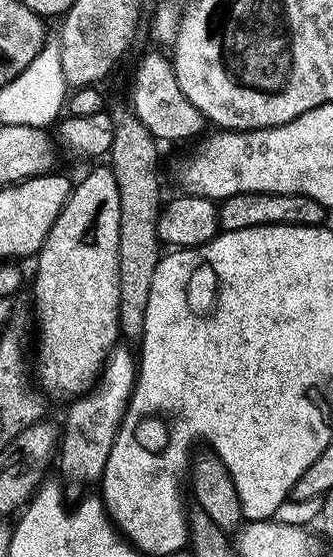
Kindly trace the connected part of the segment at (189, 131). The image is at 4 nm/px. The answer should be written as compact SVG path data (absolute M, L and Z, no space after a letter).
M147 53L135 69L135 78L131 81L130 108L159 141L179 141L202 134L205 118L184 97L176 81L175 71L170 60L165 61L159 53Z

